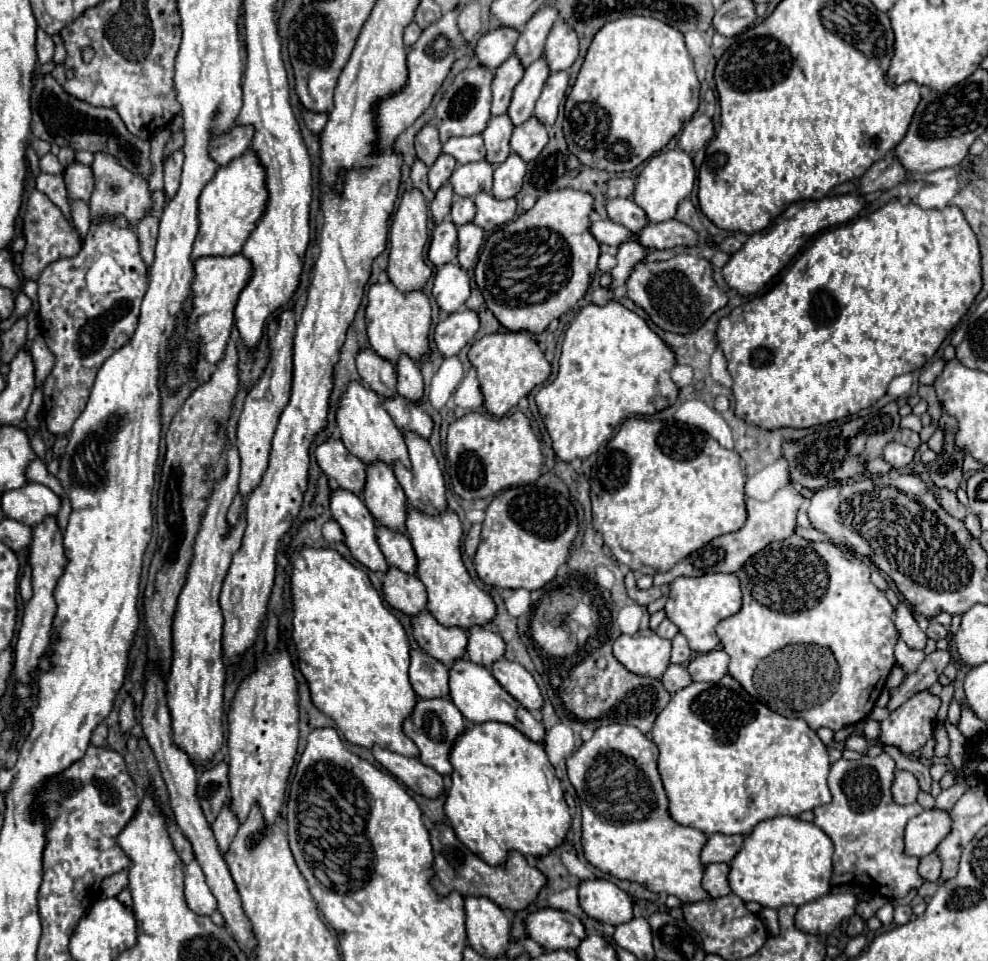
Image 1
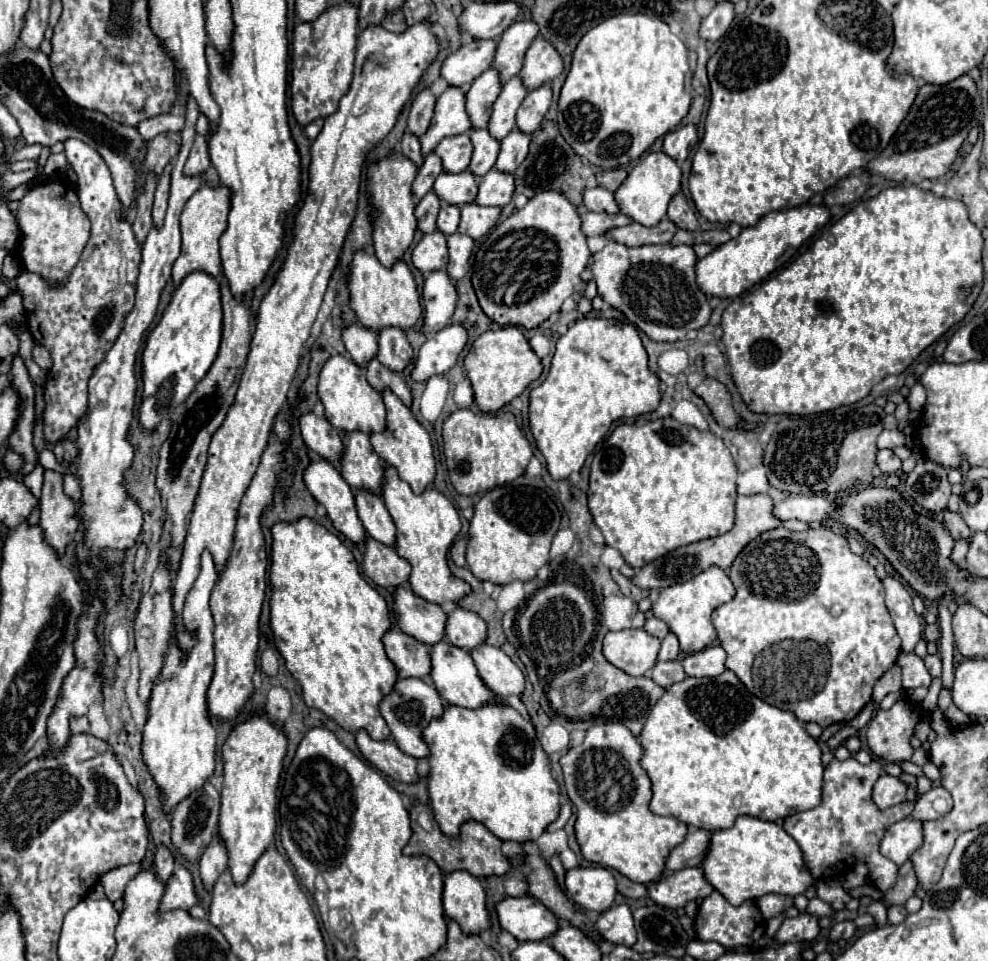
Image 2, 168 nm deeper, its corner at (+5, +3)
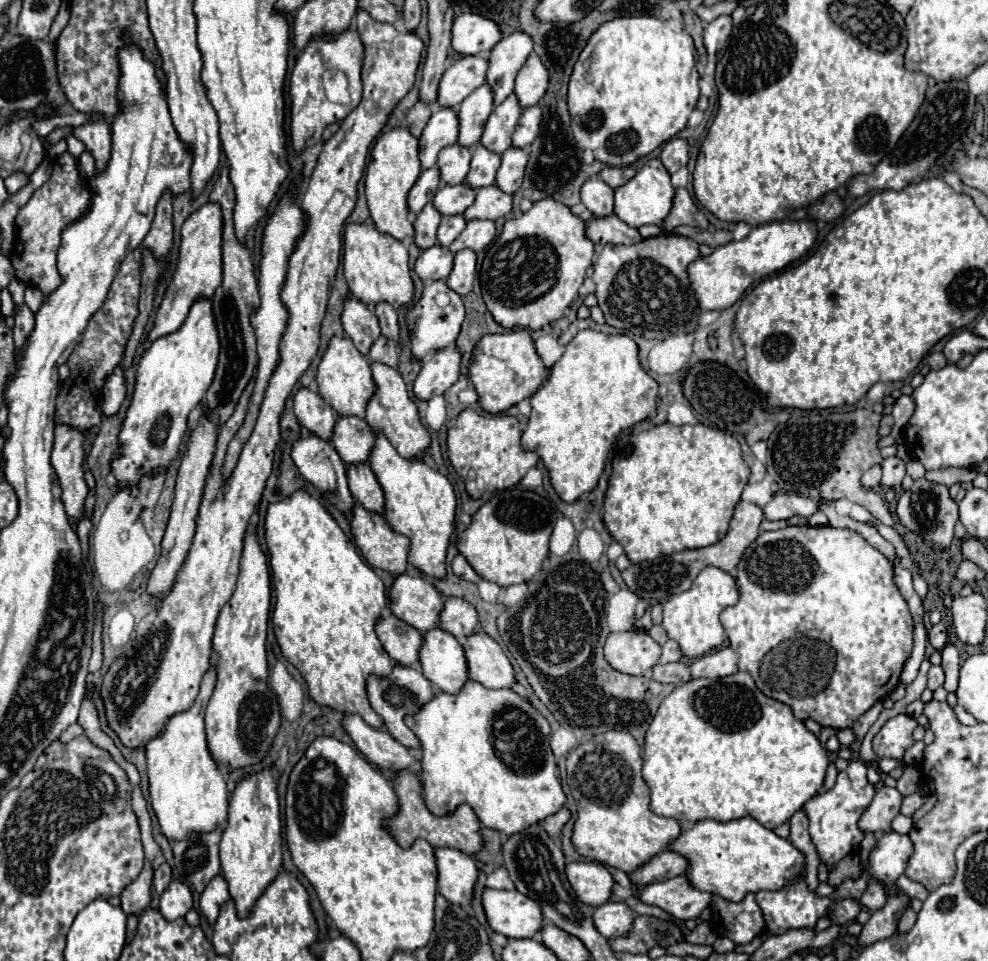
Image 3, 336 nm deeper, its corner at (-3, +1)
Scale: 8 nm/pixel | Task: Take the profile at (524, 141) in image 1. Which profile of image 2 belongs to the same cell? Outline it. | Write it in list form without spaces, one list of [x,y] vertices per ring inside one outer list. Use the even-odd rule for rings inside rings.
[[[513,129],[513,133],[509,133],[509,137],[501,141],[501,151],[495,167],[503,173],[515,173],[515,169],[527,157],[527,151],[529,151],[529,135],[521,133],[519,129]]]

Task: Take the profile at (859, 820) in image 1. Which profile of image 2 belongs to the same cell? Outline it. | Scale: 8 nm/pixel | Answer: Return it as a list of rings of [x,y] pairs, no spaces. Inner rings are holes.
[[[853,757],[845,761],[833,759],[825,767],[823,775],[823,791],[821,803],[809,811],[799,811],[783,821],[783,829],[799,843],[805,859],[805,867],[815,879],[839,877],[847,869],[851,869],[859,861],[867,861],[869,865],[869,881],[885,891],[897,879],[897,865],[879,853],[879,841],[885,829],[895,823],[895,819],[905,819],[913,811],[911,803],[901,803],[897,807],[879,811],[871,801],[871,789],[881,775],[881,763],[873,759],[869,765],[861,765]]]

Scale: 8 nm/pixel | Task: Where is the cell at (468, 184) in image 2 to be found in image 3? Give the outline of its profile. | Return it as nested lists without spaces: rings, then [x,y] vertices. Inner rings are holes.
[[[467,183],[443,185],[433,197],[433,205],[441,215],[459,215],[475,201],[475,189]]]

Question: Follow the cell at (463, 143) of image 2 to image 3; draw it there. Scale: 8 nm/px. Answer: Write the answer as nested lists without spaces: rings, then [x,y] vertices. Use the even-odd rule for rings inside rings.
[[[459,143],[445,147],[439,153],[439,161],[437,161],[437,167],[441,171],[441,181],[447,185],[463,183],[469,173],[469,163],[471,163],[469,147],[463,147]]]

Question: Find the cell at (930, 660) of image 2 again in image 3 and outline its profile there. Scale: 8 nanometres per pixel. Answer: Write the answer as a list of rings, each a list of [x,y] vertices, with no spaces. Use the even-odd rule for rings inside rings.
[[[933,665],[931,669],[929,669],[929,673],[927,673],[927,679],[929,679],[929,689],[937,689],[937,687],[941,687],[943,685],[943,669],[941,669],[941,665]]]

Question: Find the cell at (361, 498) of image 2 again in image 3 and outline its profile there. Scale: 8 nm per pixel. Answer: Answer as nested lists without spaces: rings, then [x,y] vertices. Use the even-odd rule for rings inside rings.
[[[367,463],[349,465],[347,477],[349,477],[351,495],[357,499],[357,503],[371,513],[383,515],[385,513],[385,495],[381,491],[381,485],[377,483],[377,477],[373,475],[371,467]]]

